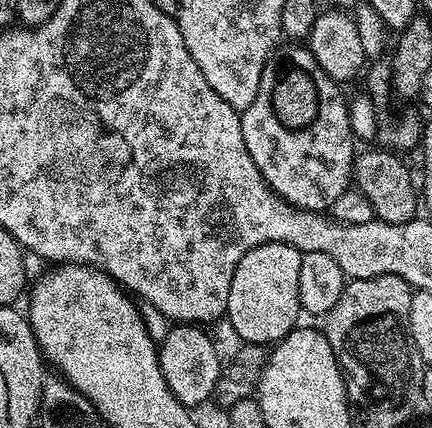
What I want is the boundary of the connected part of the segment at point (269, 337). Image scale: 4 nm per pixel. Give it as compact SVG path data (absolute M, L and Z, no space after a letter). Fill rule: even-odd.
M282 242L259 244L239 260L235 276L231 276L231 296L227 300L227 322L233 325L242 343L276 344L286 338L298 325L297 314L302 313L299 300L299 264L302 253Z

